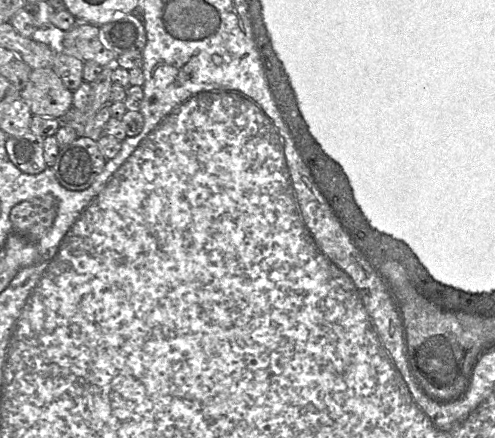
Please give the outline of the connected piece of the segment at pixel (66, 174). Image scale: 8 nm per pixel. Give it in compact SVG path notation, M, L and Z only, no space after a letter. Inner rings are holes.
M78 136L73 142L60 148L52 170L63 187L78 191L93 183L106 162L97 140Z

